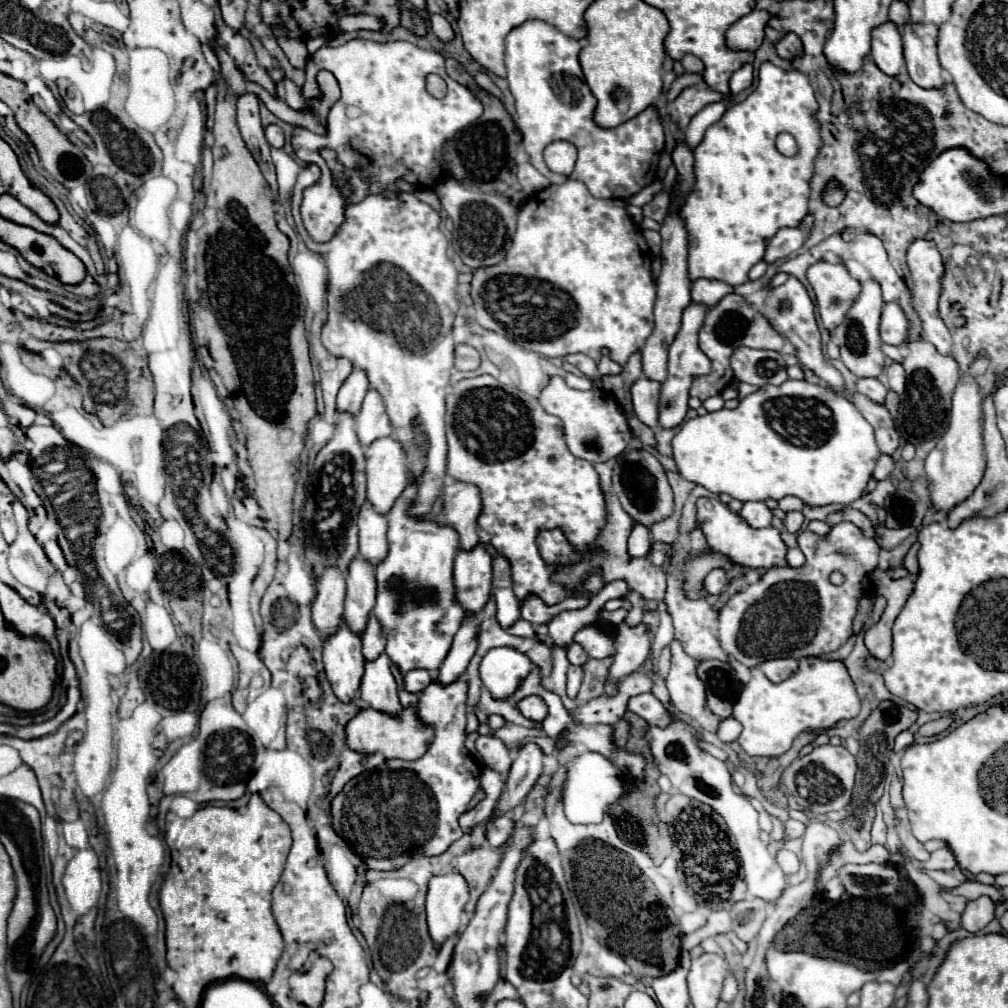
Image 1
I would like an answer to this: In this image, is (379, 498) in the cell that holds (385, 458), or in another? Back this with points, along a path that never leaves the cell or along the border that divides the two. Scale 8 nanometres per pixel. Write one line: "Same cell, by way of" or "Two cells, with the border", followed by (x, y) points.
Same cell, by way of (384, 478)

